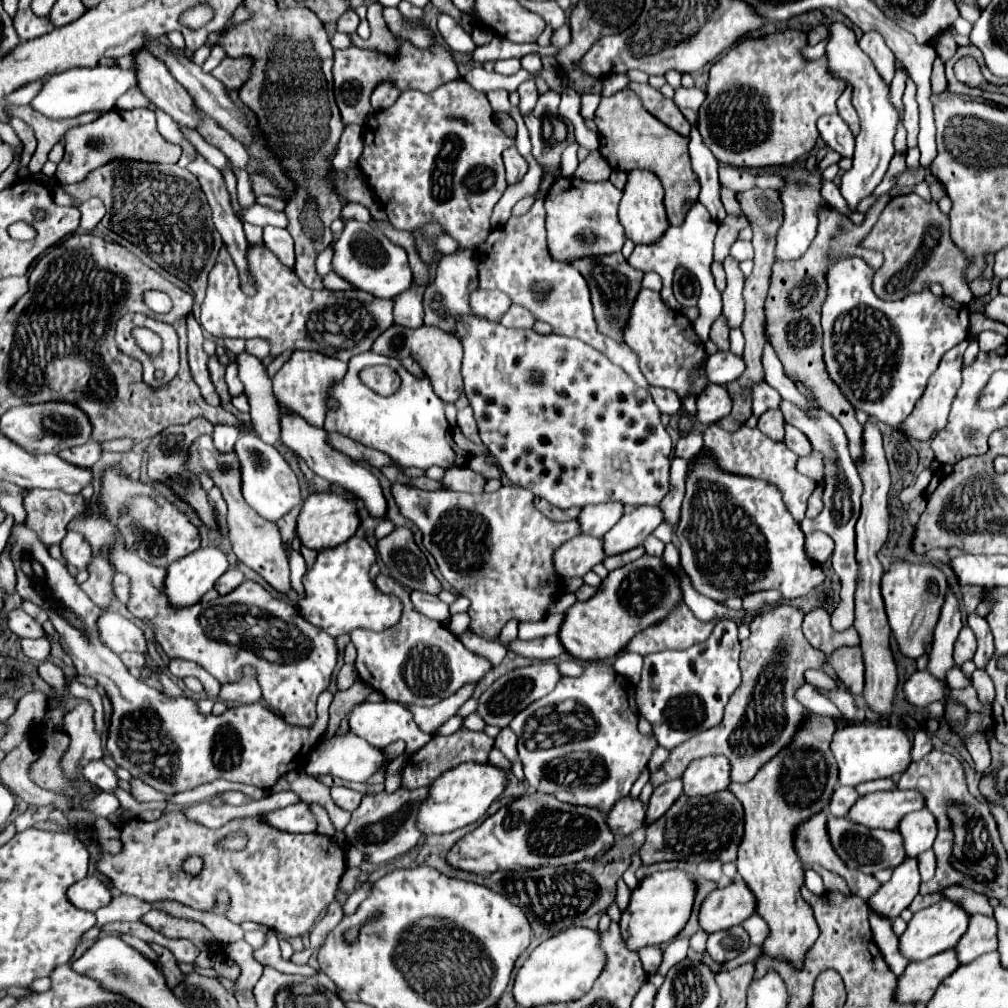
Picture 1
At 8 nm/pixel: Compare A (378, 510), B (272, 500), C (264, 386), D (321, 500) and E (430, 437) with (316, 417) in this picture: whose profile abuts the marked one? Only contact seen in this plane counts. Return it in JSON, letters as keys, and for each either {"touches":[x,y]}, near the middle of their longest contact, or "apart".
{"A":{"touches":[301,416]},"B":"apart","C":{"touches":[273,391]},"D":"apart","E":{"touches":[336,380]}}

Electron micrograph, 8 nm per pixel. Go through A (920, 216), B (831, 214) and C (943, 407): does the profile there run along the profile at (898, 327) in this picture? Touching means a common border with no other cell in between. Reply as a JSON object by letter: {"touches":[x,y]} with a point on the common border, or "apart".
{"A":{"touches":[892,299]},"B":{"touches":[821,341]},"C":{"touches":[928,380]}}

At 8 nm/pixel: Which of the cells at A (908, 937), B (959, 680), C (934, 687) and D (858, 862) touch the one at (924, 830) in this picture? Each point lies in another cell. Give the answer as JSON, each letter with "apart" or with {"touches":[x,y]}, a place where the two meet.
{"A":"apart","B":"apart","C":"apart","D":{"touches":[902,843]}}

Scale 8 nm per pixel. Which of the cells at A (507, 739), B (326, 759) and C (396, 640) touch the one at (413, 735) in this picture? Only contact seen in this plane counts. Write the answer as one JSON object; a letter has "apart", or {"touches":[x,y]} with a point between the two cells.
{"A":"apart","B":{"touches":[365,740]},"C":{"touches":[394,701]}}

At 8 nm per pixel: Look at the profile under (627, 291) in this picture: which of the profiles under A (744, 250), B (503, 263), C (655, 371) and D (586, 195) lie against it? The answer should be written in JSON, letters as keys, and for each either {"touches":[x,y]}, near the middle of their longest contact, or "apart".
{"A":"apart","B":{"touches":[592,307]},"C":{"touches":[630,315]},"D":{"touches":[595,255]}}

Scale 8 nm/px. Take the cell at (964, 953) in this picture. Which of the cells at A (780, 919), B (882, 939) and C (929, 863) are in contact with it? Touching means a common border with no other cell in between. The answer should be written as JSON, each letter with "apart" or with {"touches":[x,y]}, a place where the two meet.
{"A":"apart","B":"apart","C":"apart"}

